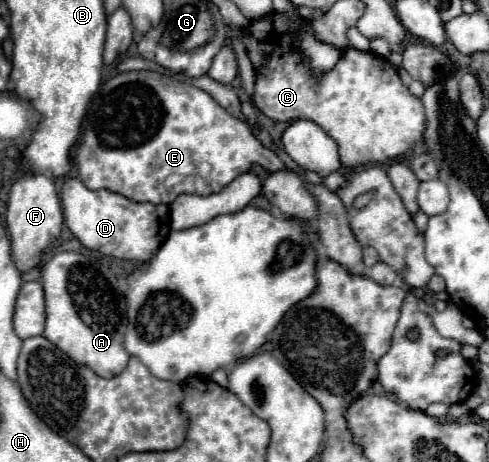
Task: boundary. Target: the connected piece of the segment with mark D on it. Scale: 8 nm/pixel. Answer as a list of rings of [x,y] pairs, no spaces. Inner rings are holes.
[[[78,177],[64,181],[60,197],[66,226],[84,247],[92,251],[100,251],[116,259],[144,263],[156,255],[169,234],[170,217],[167,205],[134,203],[124,195],[106,189],[92,191]]]

